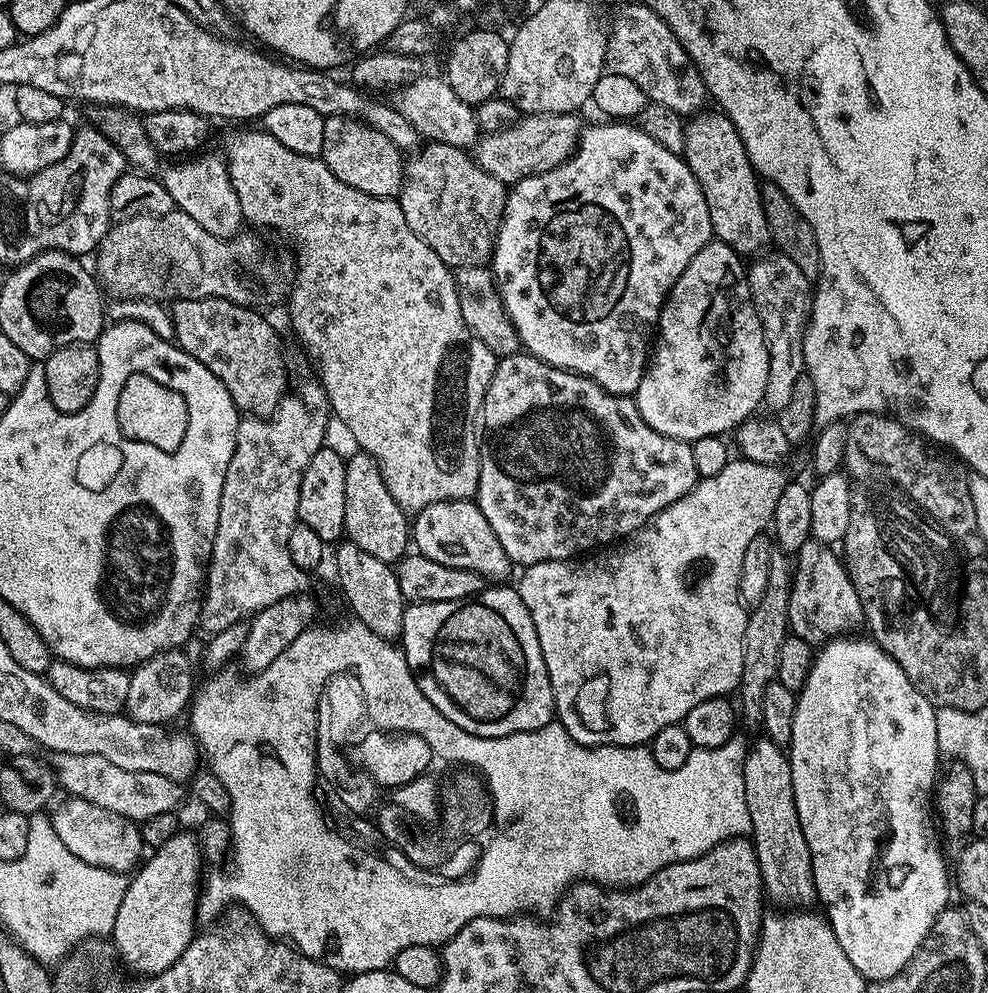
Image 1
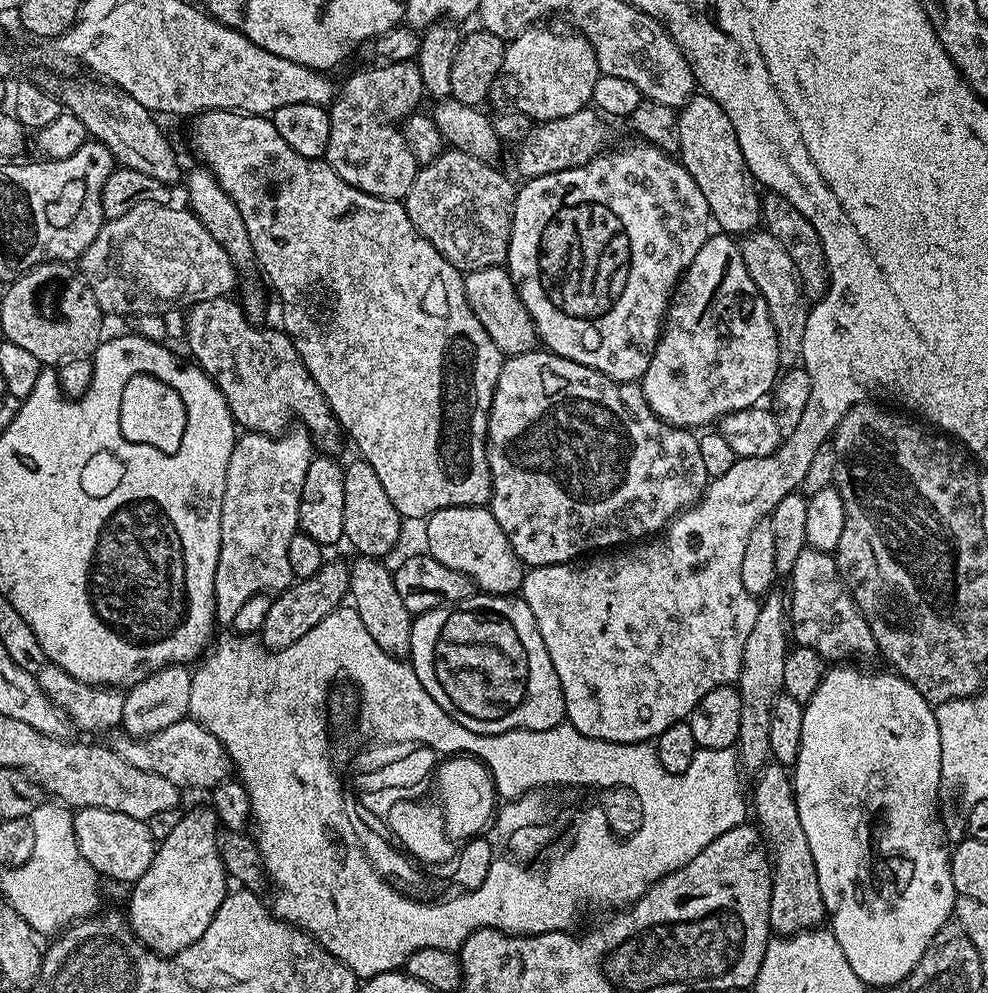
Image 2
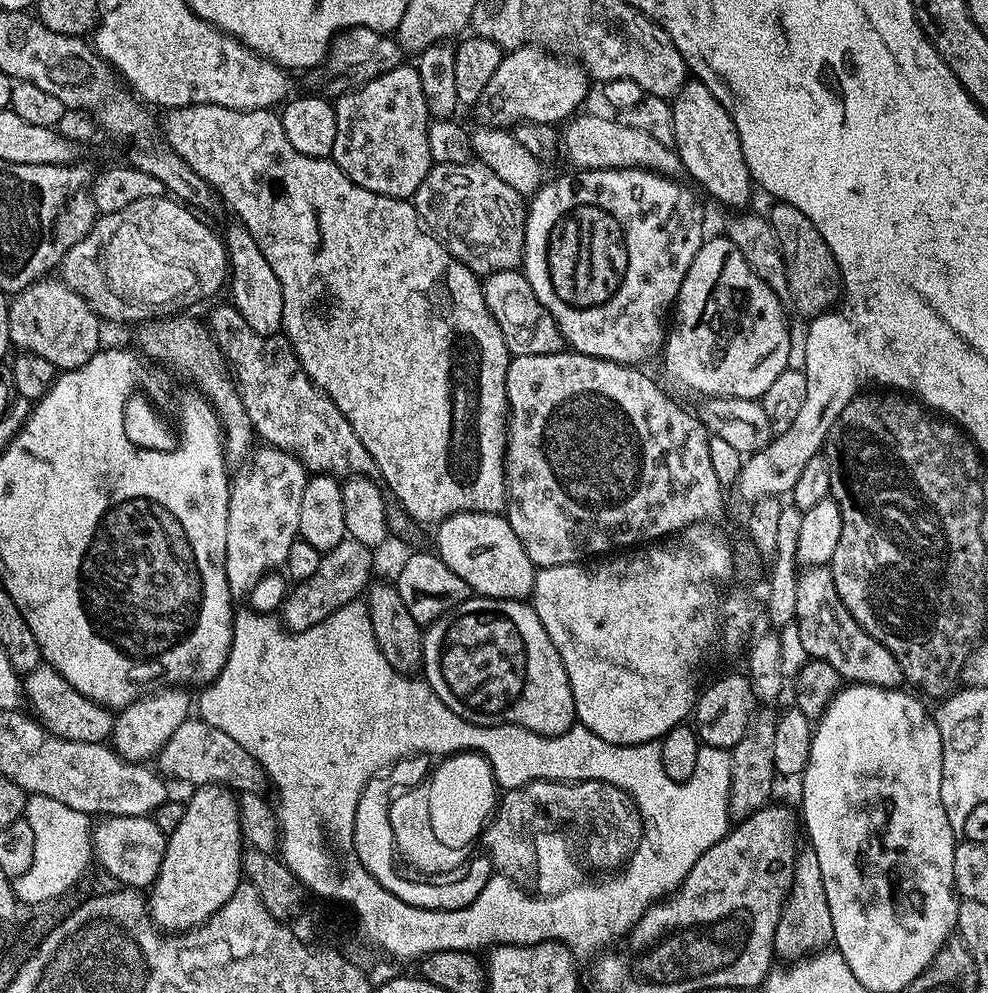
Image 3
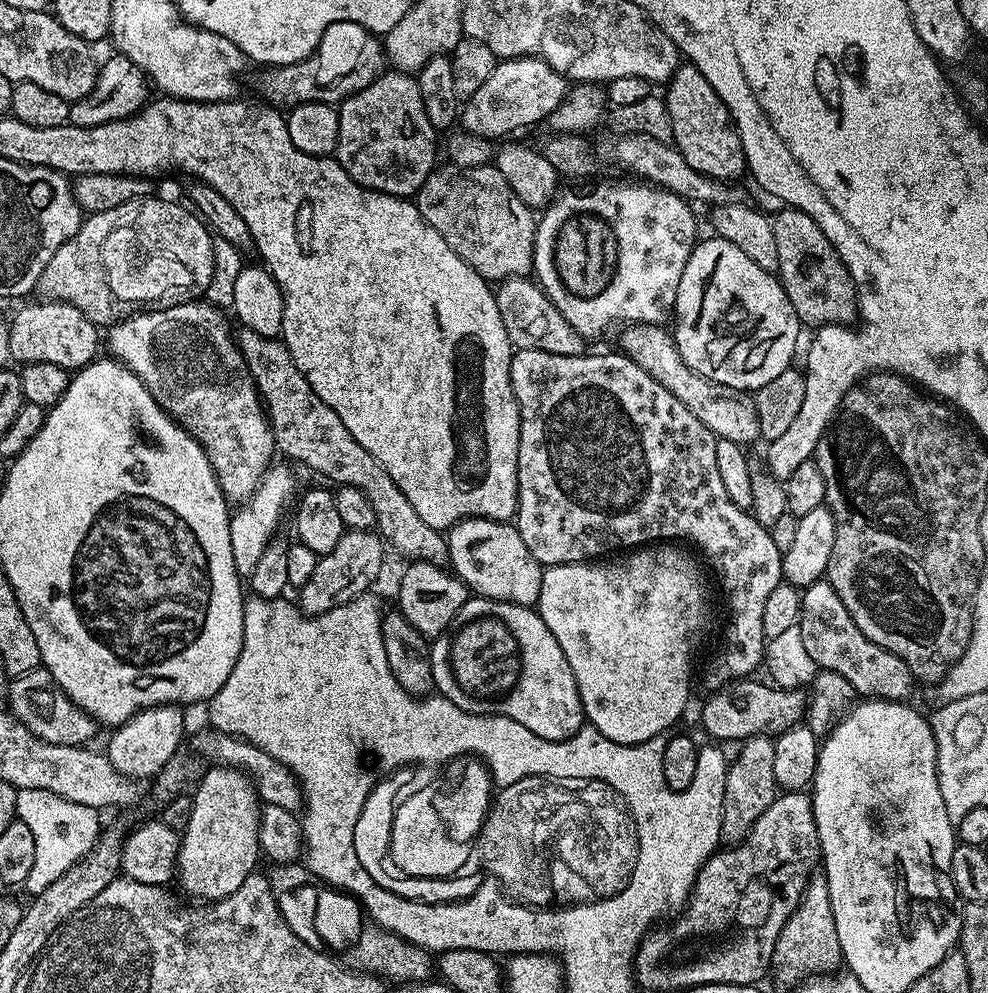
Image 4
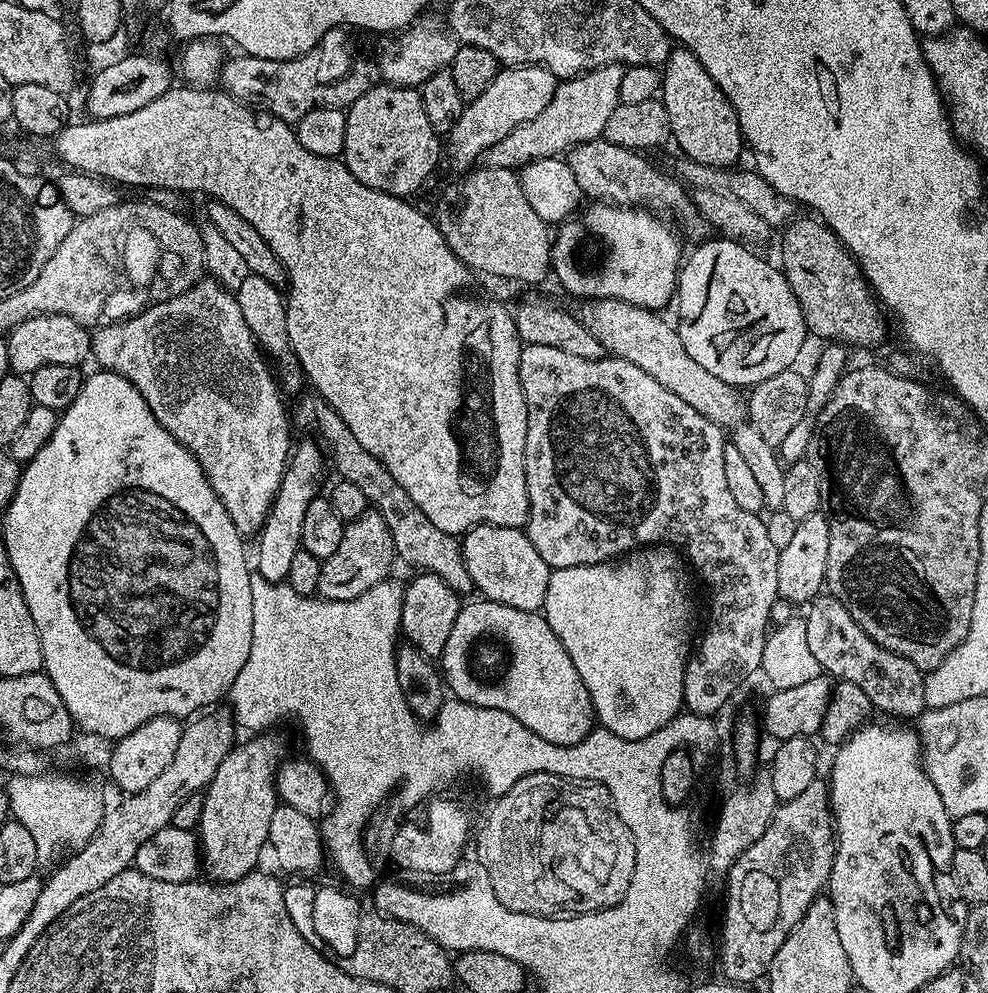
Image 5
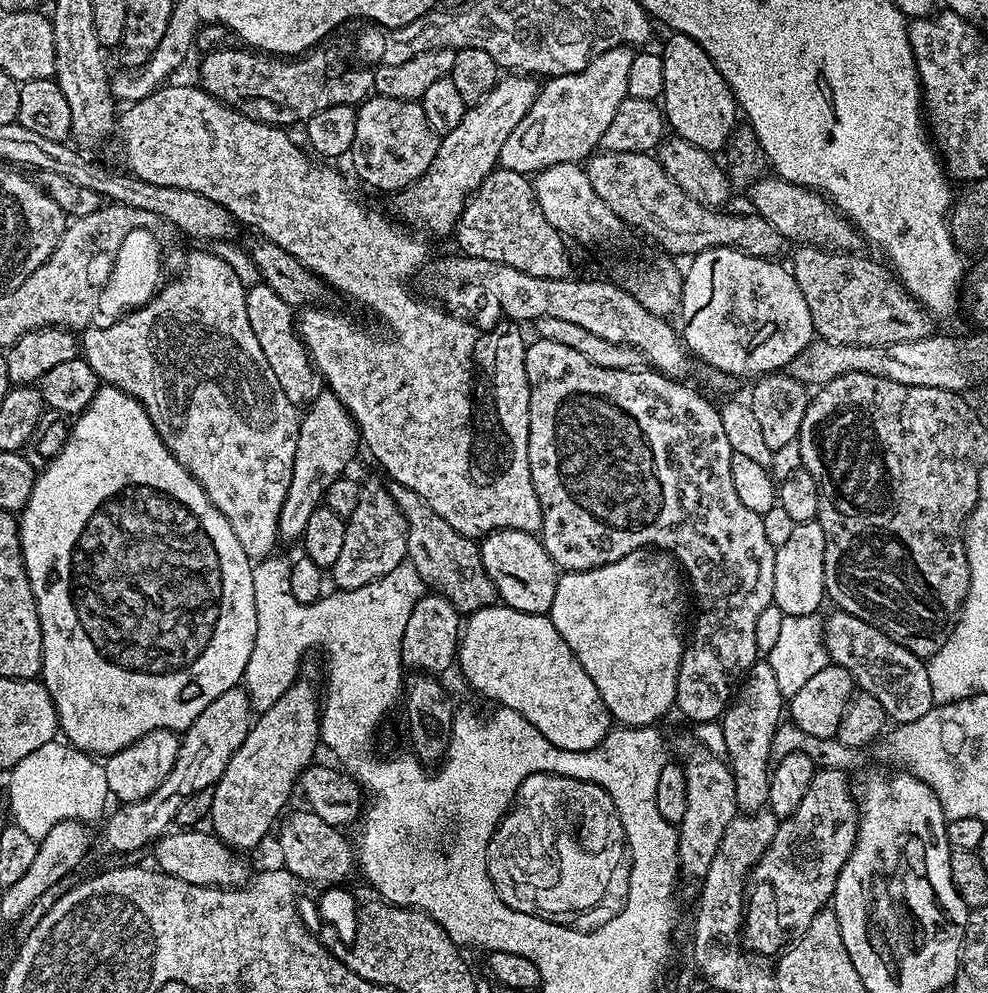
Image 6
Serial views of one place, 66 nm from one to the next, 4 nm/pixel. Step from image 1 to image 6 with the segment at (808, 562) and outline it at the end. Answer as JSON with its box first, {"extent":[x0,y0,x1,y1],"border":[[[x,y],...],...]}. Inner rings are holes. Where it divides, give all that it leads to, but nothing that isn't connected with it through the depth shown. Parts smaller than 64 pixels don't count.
{"extent":[823,611,934,725],"border":[[[833,611],[833,616],[823,621],[824,644],[829,661],[852,675],[853,685],[859,691],[878,698],[885,717],[893,725],[918,722],[922,714],[934,707],[934,690],[930,690],[927,663],[910,654],[906,646],[891,640],[882,630],[862,622],[862,618],[848,612]]]}

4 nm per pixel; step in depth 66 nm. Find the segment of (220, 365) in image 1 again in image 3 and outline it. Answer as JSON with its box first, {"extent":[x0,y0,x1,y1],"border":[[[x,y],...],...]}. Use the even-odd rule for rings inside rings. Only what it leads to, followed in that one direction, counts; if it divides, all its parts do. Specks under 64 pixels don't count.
{"extent":[206,302,376,478],"border":[[[228,302],[218,305],[209,314],[206,327],[220,347],[221,354],[228,361],[232,378],[236,382],[236,391],[240,393],[242,406],[246,406],[246,414],[252,423],[252,431],[259,439],[260,437],[263,439],[261,440],[263,443],[299,457],[305,469],[314,474],[347,478],[372,476],[376,472],[374,458],[370,458],[350,422],[346,422],[342,410],[338,410],[338,406],[334,406],[330,397],[321,388],[317,388],[316,383],[308,377],[287,336],[283,334],[263,336],[255,333],[246,324],[239,310]]]}

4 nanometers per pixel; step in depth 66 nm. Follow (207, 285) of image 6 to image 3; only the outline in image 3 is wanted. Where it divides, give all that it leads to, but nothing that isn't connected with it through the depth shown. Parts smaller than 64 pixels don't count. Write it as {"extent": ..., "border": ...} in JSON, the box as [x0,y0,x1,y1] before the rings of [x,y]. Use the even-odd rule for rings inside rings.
{"extent":[139,314,254,462],"border":[[[173,314],[159,322],[148,322],[140,332],[139,351],[149,361],[163,366],[169,373],[175,374],[181,381],[189,380],[191,387],[212,403],[216,417],[220,420],[224,437],[224,455],[229,461],[243,462],[253,451],[254,433],[252,423],[242,406],[240,393],[236,391],[236,382],[228,367],[228,361],[220,352],[220,347],[212,339],[212,333],[203,323],[191,320],[188,316]]]}

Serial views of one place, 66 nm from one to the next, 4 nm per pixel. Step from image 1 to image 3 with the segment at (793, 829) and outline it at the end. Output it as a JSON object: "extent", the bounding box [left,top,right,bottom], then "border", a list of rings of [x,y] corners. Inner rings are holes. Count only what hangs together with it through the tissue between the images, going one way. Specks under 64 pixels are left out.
{"extent":[772,846,834,962],"border":[[[804,846],[796,853],[796,865],[792,871],[792,885],[788,891],[788,899],[784,902],[784,909],[778,918],[778,926],[774,930],[772,951],[781,961],[791,962],[803,958],[817,950],[824,950],[833,943],[834,922],[830,918],[830,906],[826,902],[826,886],[822,886],[822,870],[818,867],[818,854],[810,846]]]}

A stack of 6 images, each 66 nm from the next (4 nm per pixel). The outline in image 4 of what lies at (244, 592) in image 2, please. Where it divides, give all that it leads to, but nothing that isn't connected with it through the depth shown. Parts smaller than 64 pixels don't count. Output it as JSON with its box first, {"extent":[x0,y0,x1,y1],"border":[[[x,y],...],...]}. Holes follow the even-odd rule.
{"extent":[230,462,297,578],"border":[[[280,462],[273,463],[271,468],[266,470],[266,474],[262,478],[262,482],[258,486],[258,490],[254,490],[254,494],[250,499],[244,501],[231,513],[232,521],[230,522],[230,548],[234,550],[234,564],[236,569],[240,571],[241,577],[248,578],[252,571],[258,565],[258,560],[262,558],[270,544],[277,539],[276,531],[280,528],[280,523],[284,520],[284,511],[289,511],[290,505],[297,499],[296,480],[292,477],[292,472],[286,465]]]}

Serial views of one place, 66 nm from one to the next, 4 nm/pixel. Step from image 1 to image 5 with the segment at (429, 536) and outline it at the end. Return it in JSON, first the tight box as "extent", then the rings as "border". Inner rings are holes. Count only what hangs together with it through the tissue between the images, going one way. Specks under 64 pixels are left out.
{"extent":[460,524,553,612],"border":[[[480,524],[463,533],[460,549],[472,575],[475,591],[483,599],[514,606],[514,610],[540,612],[543,609],[546,586],[550,582],[553,569],[542,562],[542,554],[534,550],[534,542],[530,542],[527,531]]]}

